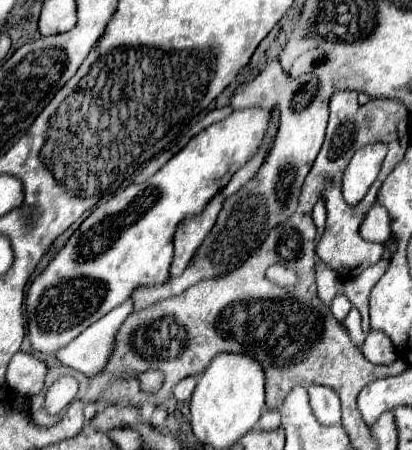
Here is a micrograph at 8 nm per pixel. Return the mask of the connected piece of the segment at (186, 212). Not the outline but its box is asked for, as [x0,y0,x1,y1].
[27,108,269,354]

